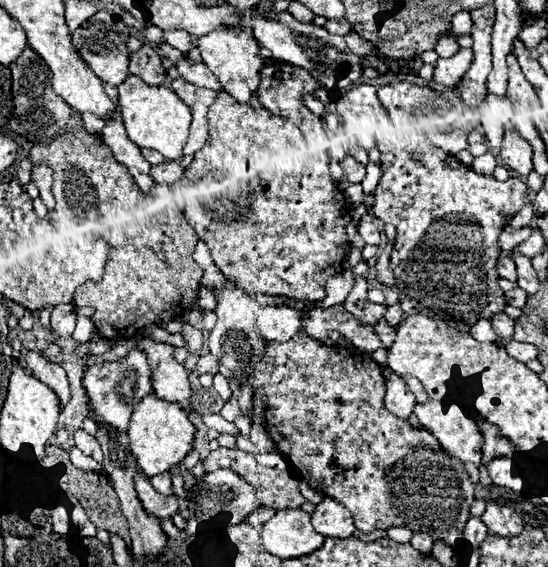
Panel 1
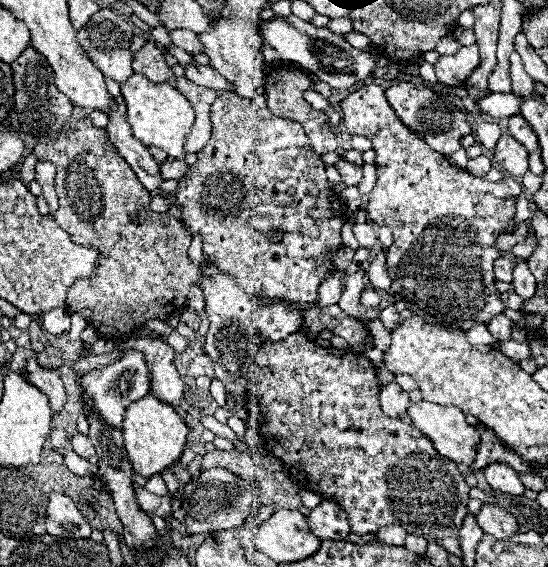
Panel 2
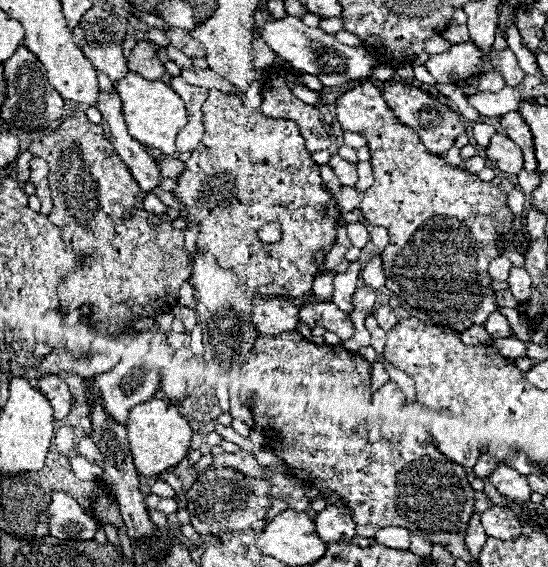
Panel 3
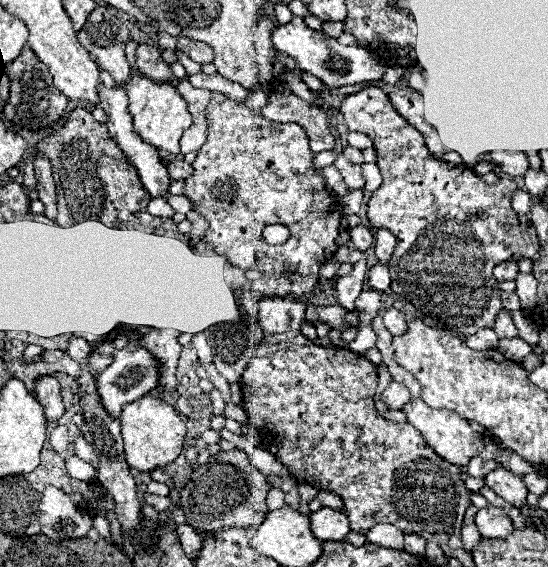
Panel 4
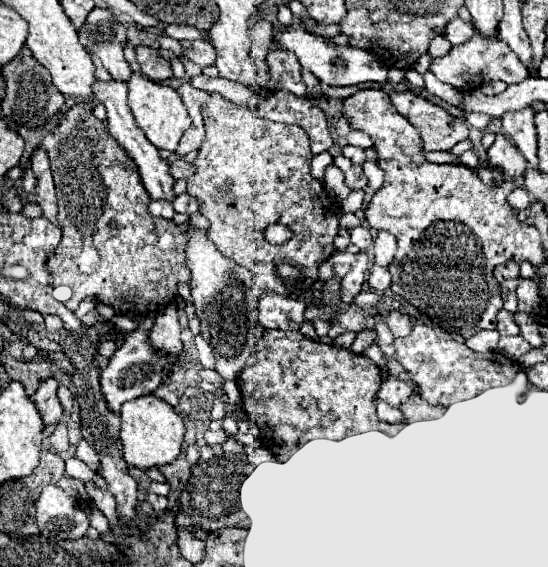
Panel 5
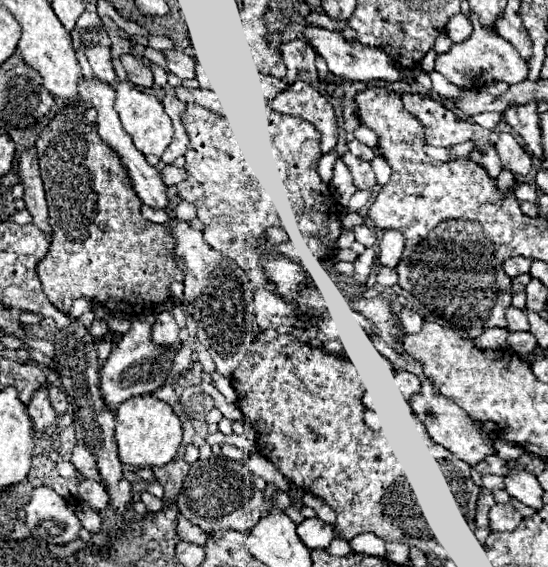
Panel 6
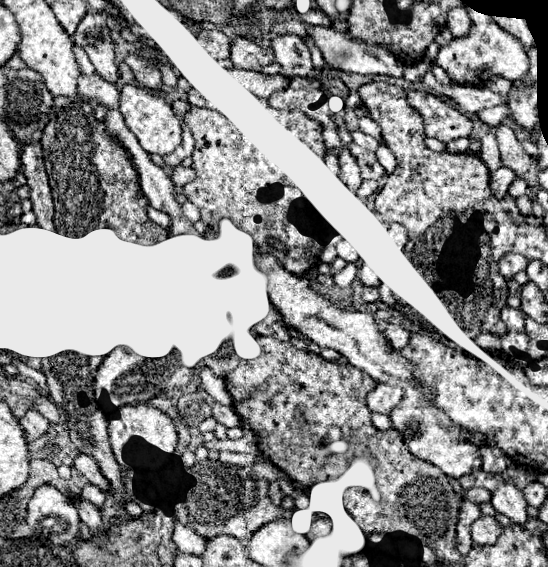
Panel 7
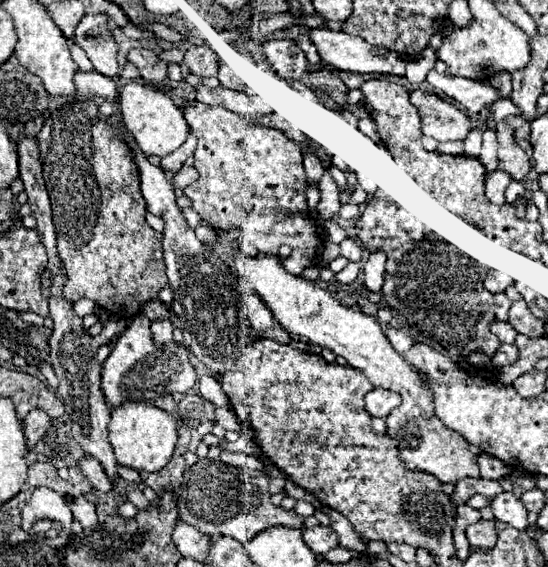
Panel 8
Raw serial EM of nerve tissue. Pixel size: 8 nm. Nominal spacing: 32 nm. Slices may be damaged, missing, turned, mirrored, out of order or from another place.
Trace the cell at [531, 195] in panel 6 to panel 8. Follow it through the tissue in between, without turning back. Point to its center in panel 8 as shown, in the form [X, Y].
[516, 191]

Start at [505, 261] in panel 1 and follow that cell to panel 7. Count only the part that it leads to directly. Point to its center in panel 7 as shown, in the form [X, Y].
[509, 265]

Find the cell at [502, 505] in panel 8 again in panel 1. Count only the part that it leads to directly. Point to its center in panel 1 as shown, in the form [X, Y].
[504, 472]

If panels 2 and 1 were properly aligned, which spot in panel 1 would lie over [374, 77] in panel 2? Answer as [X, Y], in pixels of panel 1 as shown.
[369, 79]

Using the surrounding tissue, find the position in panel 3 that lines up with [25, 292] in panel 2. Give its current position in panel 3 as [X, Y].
[19, 291]

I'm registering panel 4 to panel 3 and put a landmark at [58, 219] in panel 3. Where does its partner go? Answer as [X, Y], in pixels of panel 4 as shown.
[64, 221]

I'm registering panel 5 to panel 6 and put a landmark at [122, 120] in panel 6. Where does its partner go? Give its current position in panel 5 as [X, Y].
[135, 114]

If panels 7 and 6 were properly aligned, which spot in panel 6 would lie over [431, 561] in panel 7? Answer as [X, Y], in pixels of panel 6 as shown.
[421, 562]

